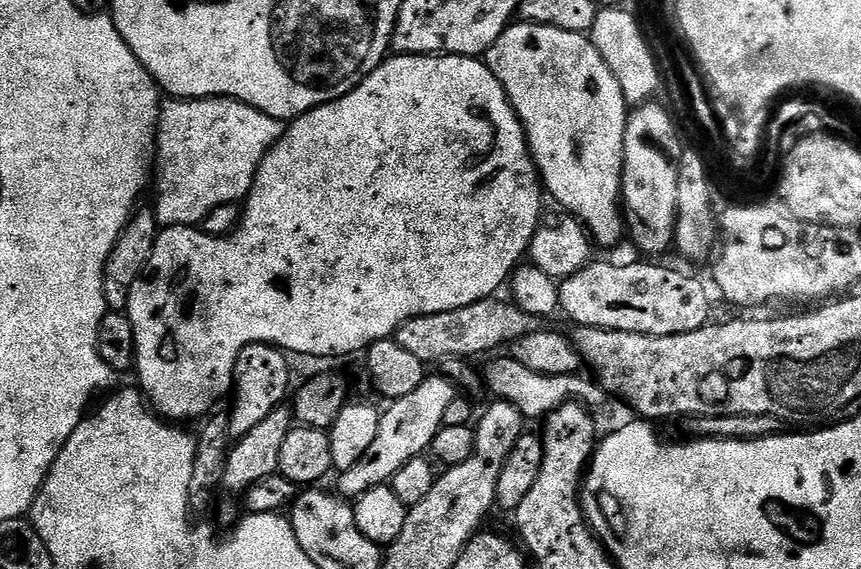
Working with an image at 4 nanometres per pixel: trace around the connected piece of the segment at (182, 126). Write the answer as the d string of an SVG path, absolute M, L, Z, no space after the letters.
M172 98L160 109L160 121L156 131L156 163L154 165L154 188L156 184L156 222L161 229L174 226L203 225L208 215L227 204L239 205L254 186L258 166L262 158L280 141L285 121L274 118L262 110L237 100L181 100Z

